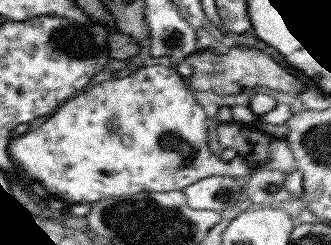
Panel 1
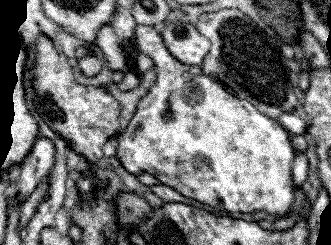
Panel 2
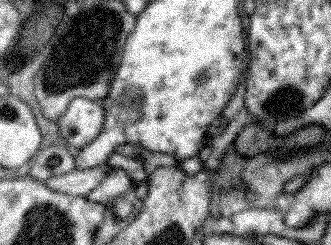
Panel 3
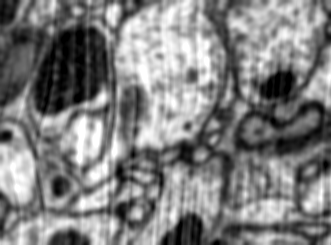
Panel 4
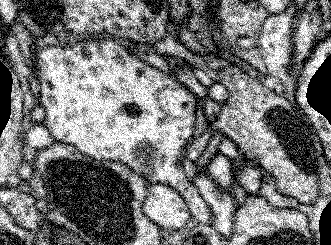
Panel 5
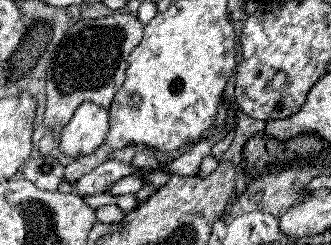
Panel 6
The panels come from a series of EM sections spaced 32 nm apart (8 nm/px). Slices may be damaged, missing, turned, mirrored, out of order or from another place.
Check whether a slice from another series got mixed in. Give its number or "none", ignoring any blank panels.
none

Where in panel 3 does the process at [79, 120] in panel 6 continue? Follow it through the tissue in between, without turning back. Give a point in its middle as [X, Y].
[84, 120]

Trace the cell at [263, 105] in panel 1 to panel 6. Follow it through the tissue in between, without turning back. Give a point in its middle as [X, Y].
[111, 214]

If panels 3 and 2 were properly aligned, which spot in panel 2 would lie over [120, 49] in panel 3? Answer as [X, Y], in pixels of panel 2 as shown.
[242, 96]

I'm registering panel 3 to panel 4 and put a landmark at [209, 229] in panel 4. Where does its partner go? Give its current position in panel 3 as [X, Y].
[193, 239]

